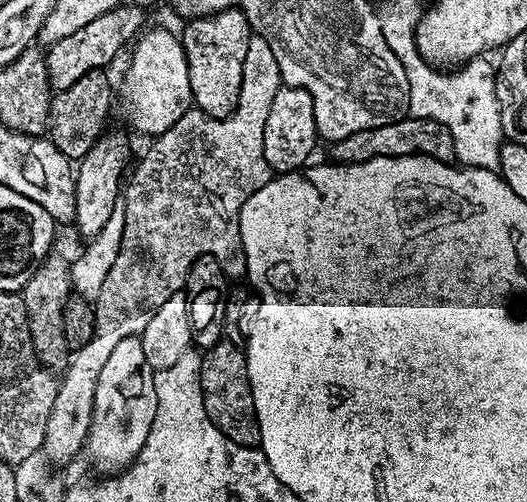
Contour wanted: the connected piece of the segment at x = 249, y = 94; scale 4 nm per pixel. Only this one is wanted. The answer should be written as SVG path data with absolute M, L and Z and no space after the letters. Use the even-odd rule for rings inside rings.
M252 35L251 41L249 42L249 50L245 53L245 70L243 71L243 81L241 82L241 94L239 95L239 104L235 107L235 112L226 116L224 120L218 120L209 114L205 114L199 108L192 106L185 114L181 114L181 118L177 118L177 122L173 122L173 126L169 126L169 130L165 130L165 134L156 136L150 141L151 149L144 154L143 161L135 168L135 173L133 173L133 168L121 192L121 210L125 214L125 230L121 234L121 246L117 250L117 262L113 262L113 266L109 266L109 274L105 274L105 282L101 282L101 294L97 294L97 298L93 302L95 310L93 338L89 338L89 342L83 348L74 349L73 355L68 359L67 367L62 373L62 376L64 375L63 380L61 376L61 379L58 381L59 389L57 390L57 398L53 398L53 410L49 414L49 422L45 426L45 438L43 439L42 447L42 451L44 453L47 452L49 459L71 460L78 452L80 455L80 453L84 451L87 443L87 435L89 434L89 426L93 418L97 382L101 378L101 370L104 369L105 362L109 362L109 357L112 356L113 350L116 349L121 342L125 342L130 336L142 337L145 326L149 326L149 318L153 318L153 314L157 314L157 310L161 310L161 305L169 298L173 298L173 294L184 291L187 283L187 275L191 269L191 263L194 262L198 256L215 256L223 263L223 271L227 273L228 277L246 277L247 259L245 258L243 243L241 242L239 215L241 214L241 206L248 198L257 190L261 190L261 186L265 186L273 178L271 167L265 162L265 142L263 141L263 135L265 134L265 121L268 120L269 110L273 106L273 98L280 87L281 70L277 66L277 57L273 55L273 50L269 46L269 42L265 42L265 38Z

